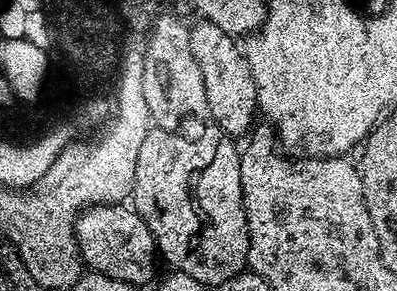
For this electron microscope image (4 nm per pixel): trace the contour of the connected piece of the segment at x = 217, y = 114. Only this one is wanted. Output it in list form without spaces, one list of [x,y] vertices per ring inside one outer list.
[[[198,20],[198,23],[195,26],[191,25],[189,27],[190,31],[190,43],[192,44],[192,56],[196,56],[196,64],[200,64],[200,76],[204,76],[204,93],[208,95],[208,115],[211,119],[215,118],[217,129],[226,131],[227,134],[230,135],[231,138],[238,140],[241,139],[241,134],[249,135],[251,133],[250,125],[254,122],[254,114],[256,118],[256,111],[258,110],[258,101],[256,100],[256,88],[254,87],[254,81],[252,80],[252,72],[248,68],[248,64],[246,63],[245,53],[240,49],[239,43],[238,46],[236,43],[235,35],[229,34],[228,32],[224,32],[224,28],[216,28],[216,24],[212,24],[211,22],[205,20]]]

